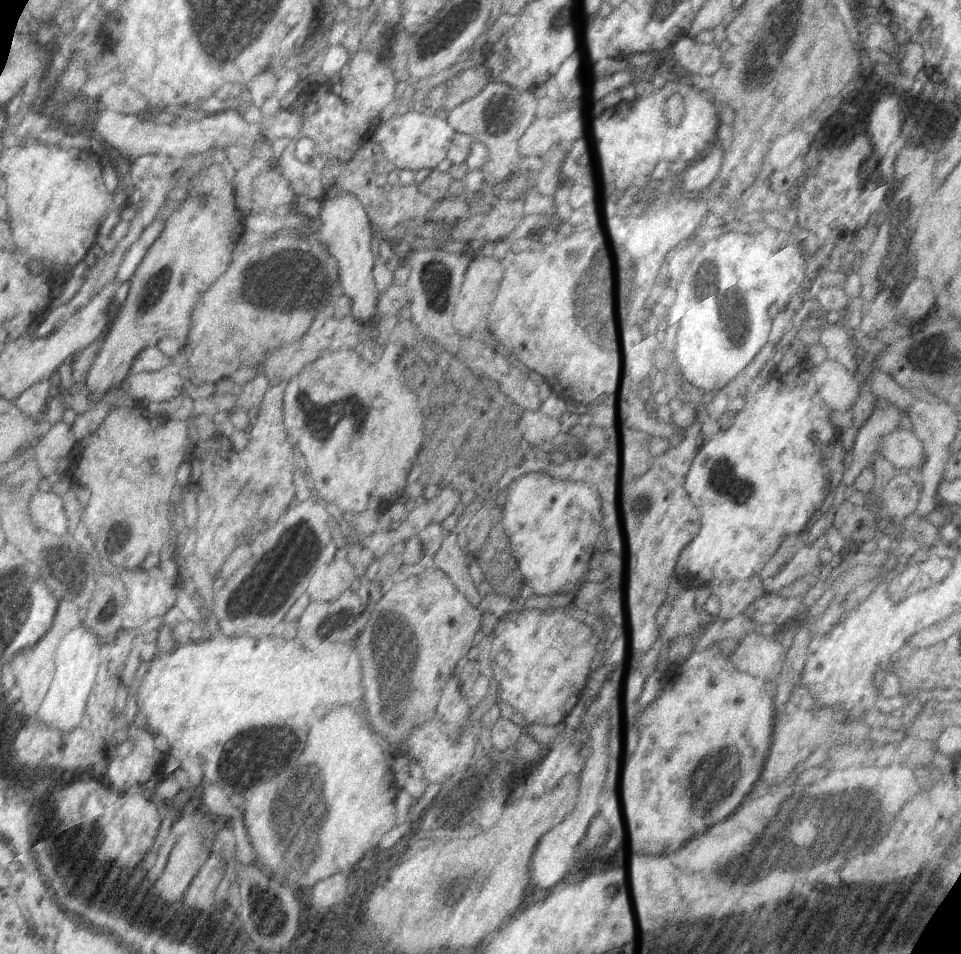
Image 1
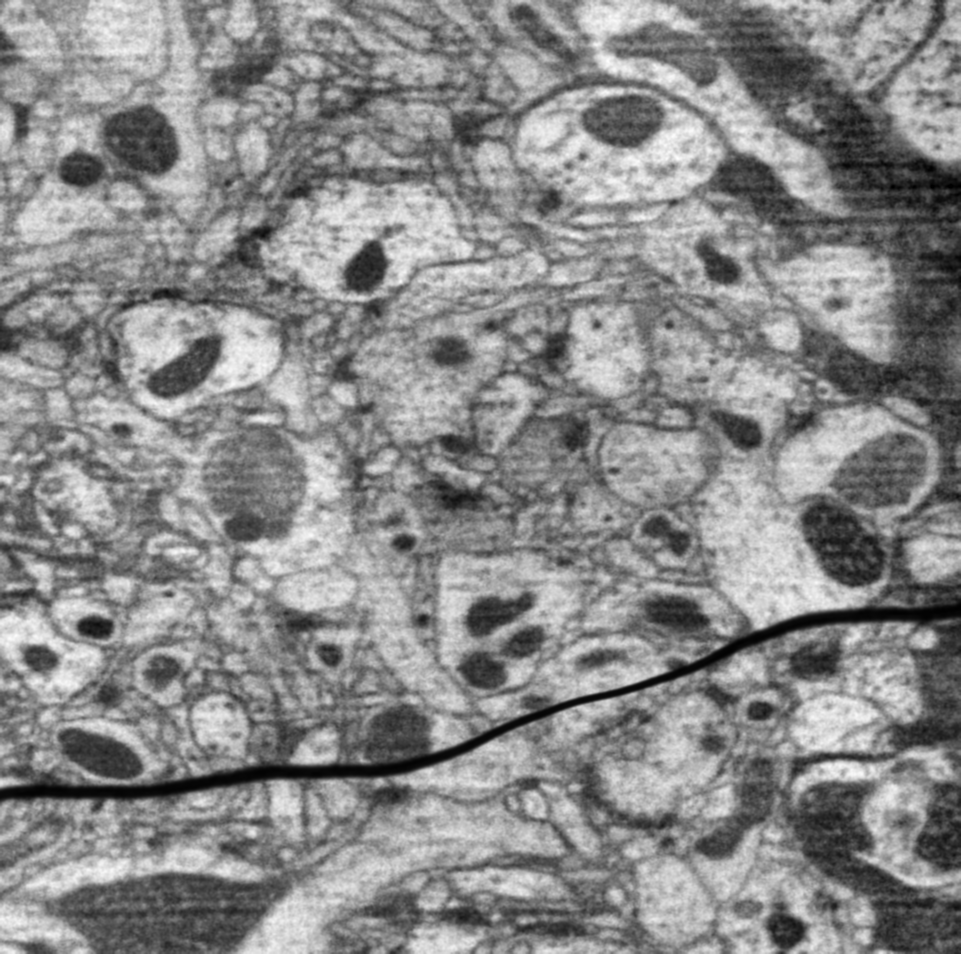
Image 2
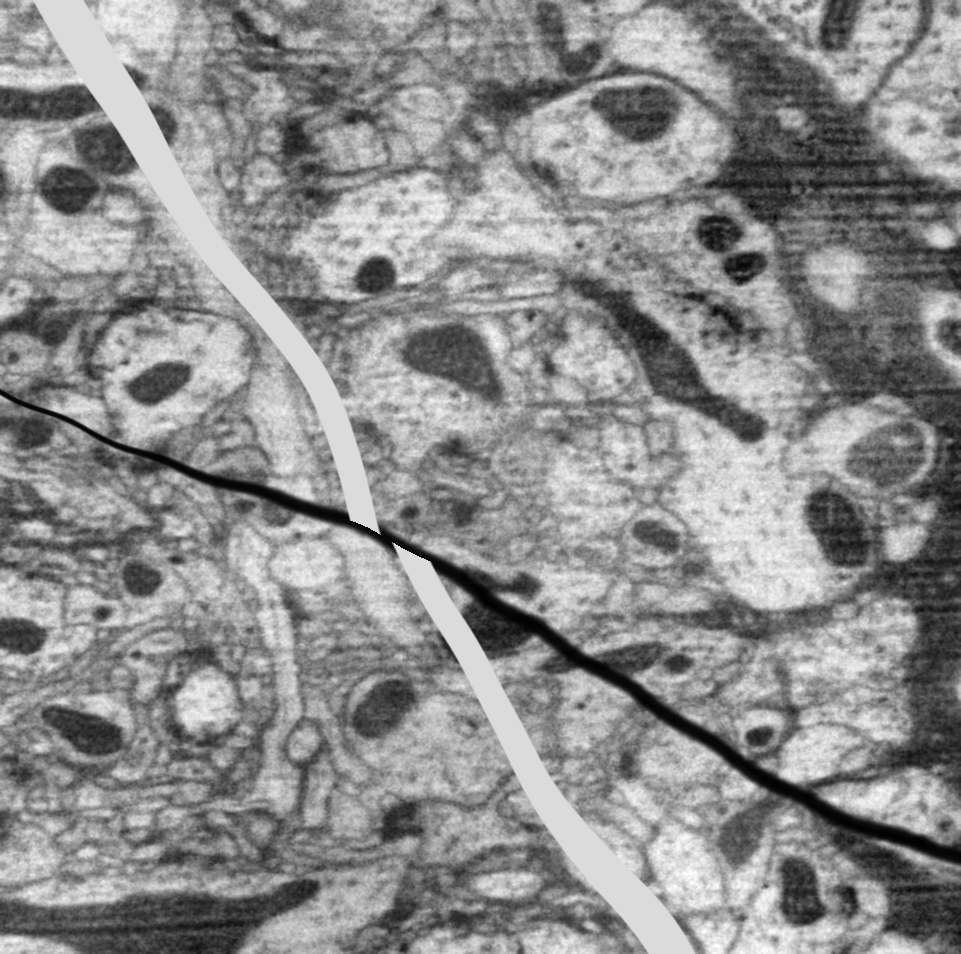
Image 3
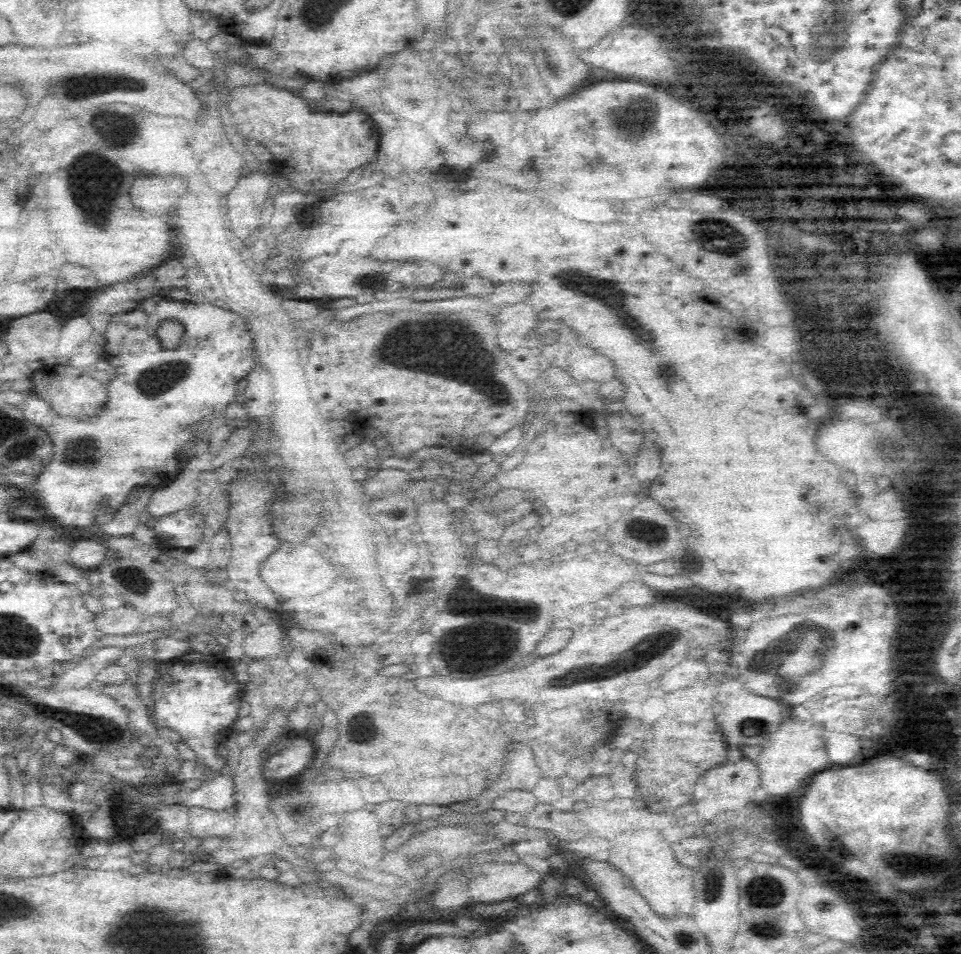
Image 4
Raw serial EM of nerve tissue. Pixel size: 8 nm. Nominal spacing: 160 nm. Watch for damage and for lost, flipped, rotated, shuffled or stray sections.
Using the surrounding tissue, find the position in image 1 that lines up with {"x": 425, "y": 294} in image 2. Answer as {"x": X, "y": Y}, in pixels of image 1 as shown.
{"x": 665, "y": 520}

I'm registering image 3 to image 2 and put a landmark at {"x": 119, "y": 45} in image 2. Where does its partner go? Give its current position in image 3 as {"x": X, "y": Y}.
{"x": 133, "y": 38}

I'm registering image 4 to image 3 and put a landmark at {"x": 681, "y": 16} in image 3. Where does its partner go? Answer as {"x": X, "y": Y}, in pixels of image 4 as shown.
{"x": 667, "y": 22}

